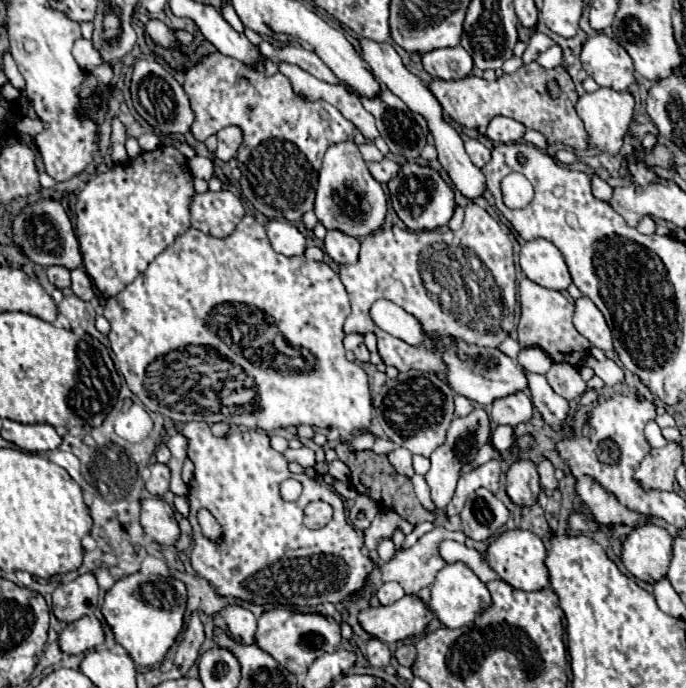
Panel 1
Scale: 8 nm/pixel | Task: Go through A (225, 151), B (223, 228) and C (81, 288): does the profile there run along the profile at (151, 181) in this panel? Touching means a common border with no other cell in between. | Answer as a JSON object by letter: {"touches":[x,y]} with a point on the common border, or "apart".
{"A":"apart","B":{"touches":[189,210]},"C":{"touches":[90,280]}}

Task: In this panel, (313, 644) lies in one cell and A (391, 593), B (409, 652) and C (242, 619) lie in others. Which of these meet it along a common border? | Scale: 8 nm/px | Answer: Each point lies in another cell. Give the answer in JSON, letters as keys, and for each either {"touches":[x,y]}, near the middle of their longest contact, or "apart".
{"A":"apart","B":"apart","C":{"touches":[255,631]}}

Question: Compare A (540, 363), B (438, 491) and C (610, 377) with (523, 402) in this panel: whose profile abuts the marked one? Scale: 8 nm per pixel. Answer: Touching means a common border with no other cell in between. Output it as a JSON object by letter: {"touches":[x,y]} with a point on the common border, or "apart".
{"A":"apart","B":{"touches":[489,417]},"C":"apart"}

